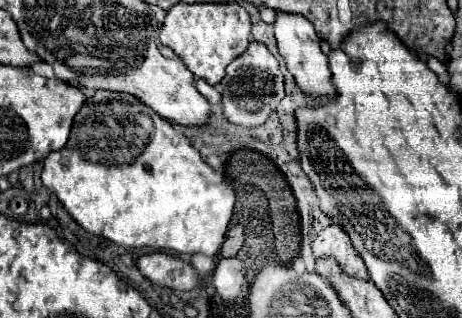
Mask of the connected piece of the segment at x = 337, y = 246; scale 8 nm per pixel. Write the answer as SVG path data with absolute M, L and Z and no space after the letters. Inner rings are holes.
M339 224L327 226L325 230L319 232L319 236L313 242L313 256L315 258L331 256L341 266L343 274L369 280L369 272L365 264L361 262L361 256L353 250L349 236L343 232Z

